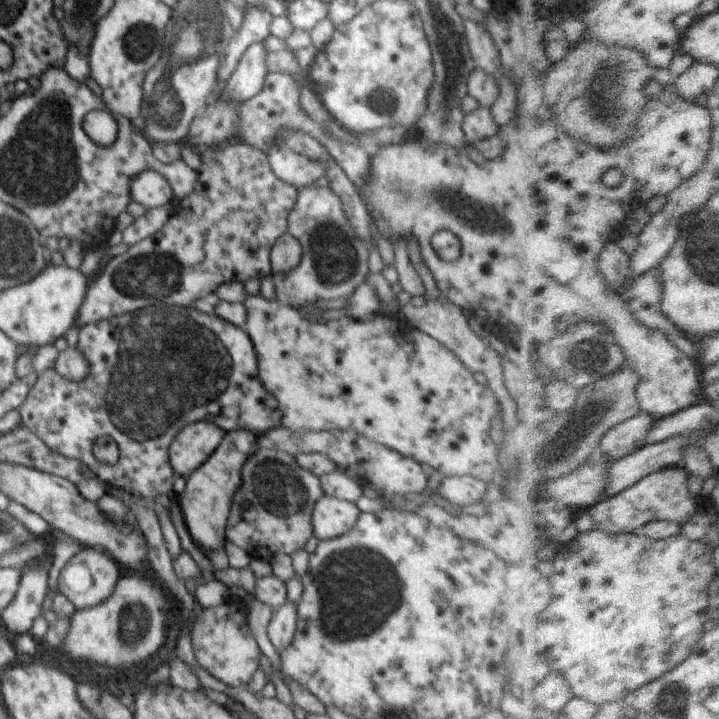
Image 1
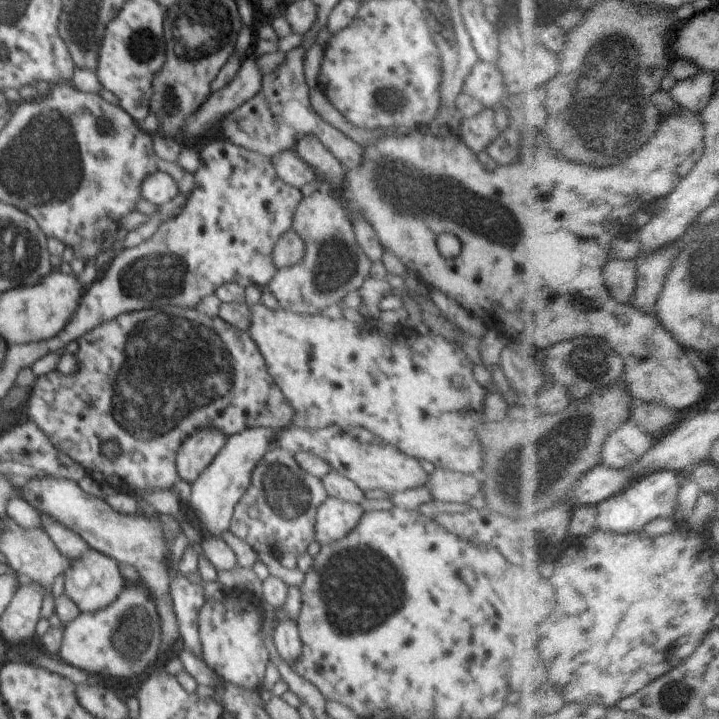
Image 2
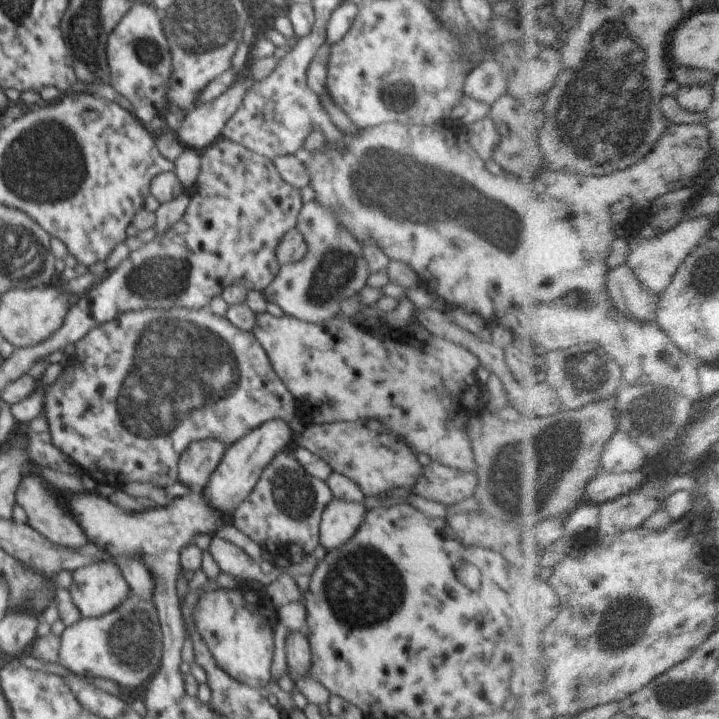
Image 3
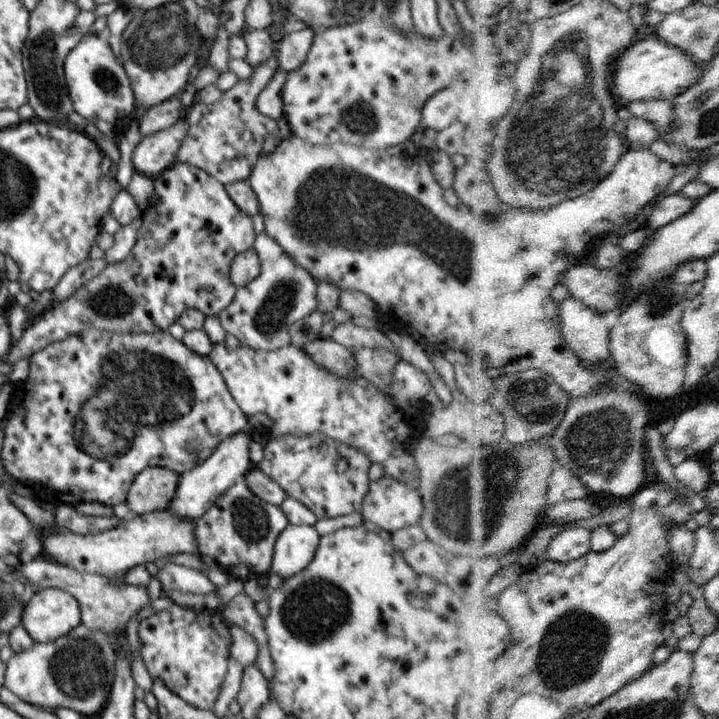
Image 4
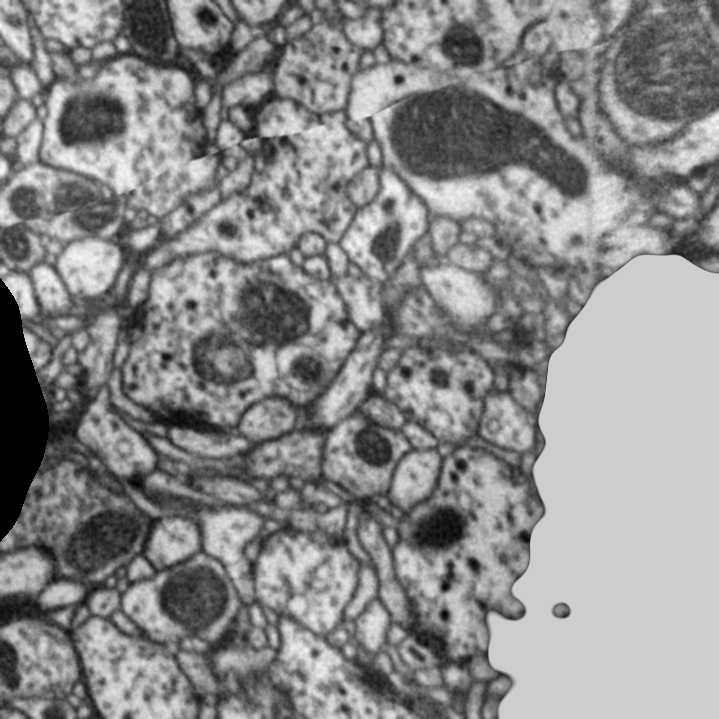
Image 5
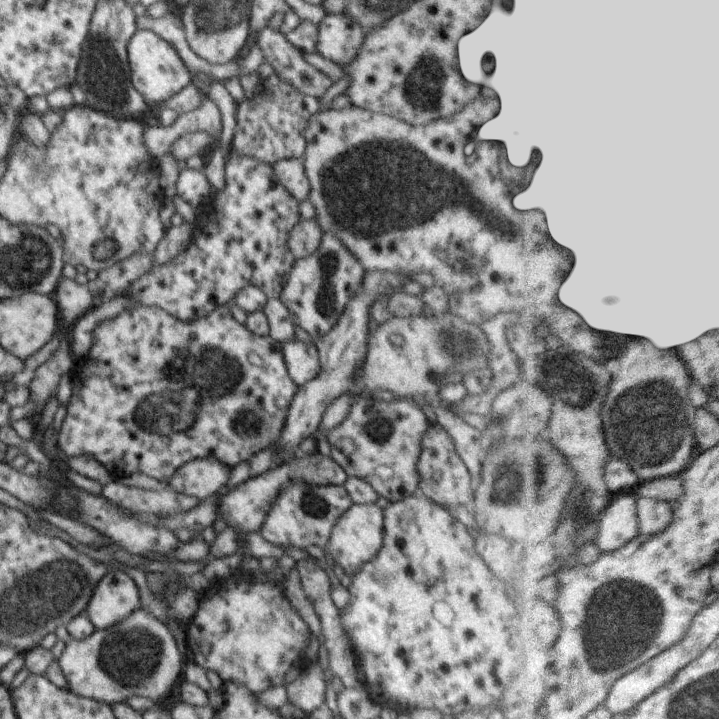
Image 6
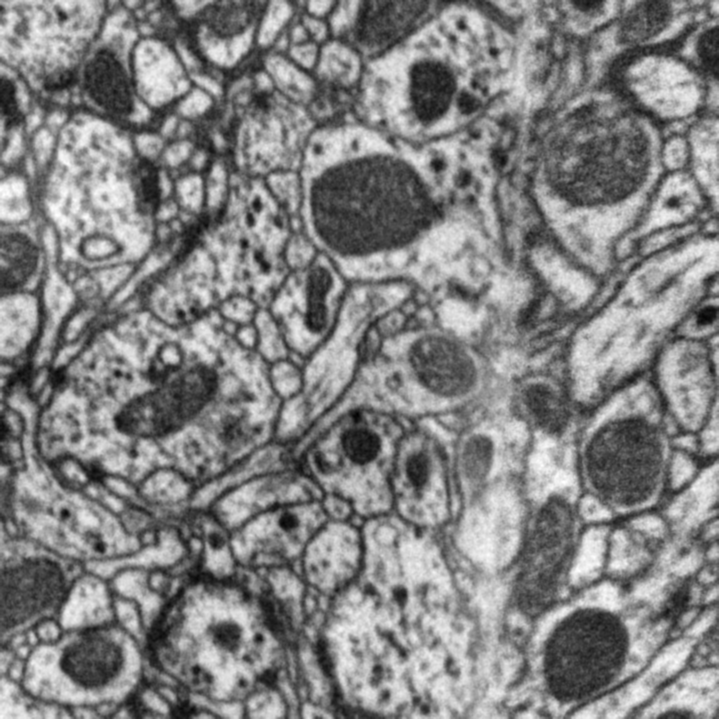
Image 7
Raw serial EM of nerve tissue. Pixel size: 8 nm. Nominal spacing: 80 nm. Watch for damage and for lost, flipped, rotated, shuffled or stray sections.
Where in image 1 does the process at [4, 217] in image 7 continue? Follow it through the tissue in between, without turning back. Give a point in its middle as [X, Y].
[39, 158]

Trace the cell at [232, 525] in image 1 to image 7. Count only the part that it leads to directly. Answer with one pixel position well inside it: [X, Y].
[284, 531]

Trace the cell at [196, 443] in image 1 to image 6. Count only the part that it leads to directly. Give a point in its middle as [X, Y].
[204, 478]

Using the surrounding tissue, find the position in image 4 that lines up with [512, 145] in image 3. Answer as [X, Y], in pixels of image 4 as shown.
[463, 170]

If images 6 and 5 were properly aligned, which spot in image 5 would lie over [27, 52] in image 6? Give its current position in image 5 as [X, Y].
[73, 4]

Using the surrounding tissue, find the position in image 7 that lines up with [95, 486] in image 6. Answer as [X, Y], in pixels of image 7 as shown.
[69, 485]

